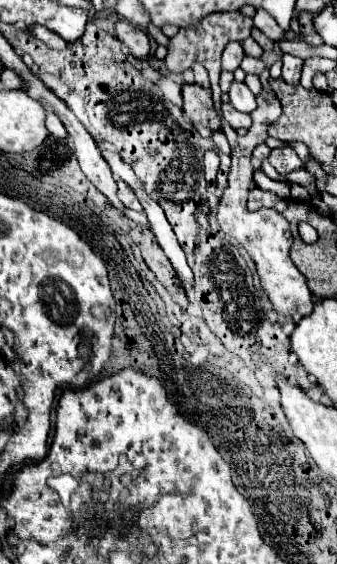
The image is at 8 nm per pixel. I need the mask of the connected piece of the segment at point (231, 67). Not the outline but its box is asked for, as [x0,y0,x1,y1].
[222,43,244,71]

